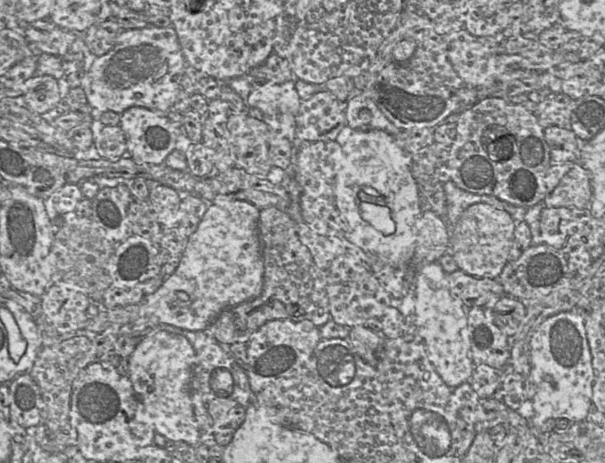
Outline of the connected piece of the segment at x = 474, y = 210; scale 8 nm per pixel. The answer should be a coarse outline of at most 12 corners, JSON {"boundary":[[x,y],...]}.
{"boundary":[[490,204],[454,227],[459,270],[498,279],[512,261],[516,224]]}

